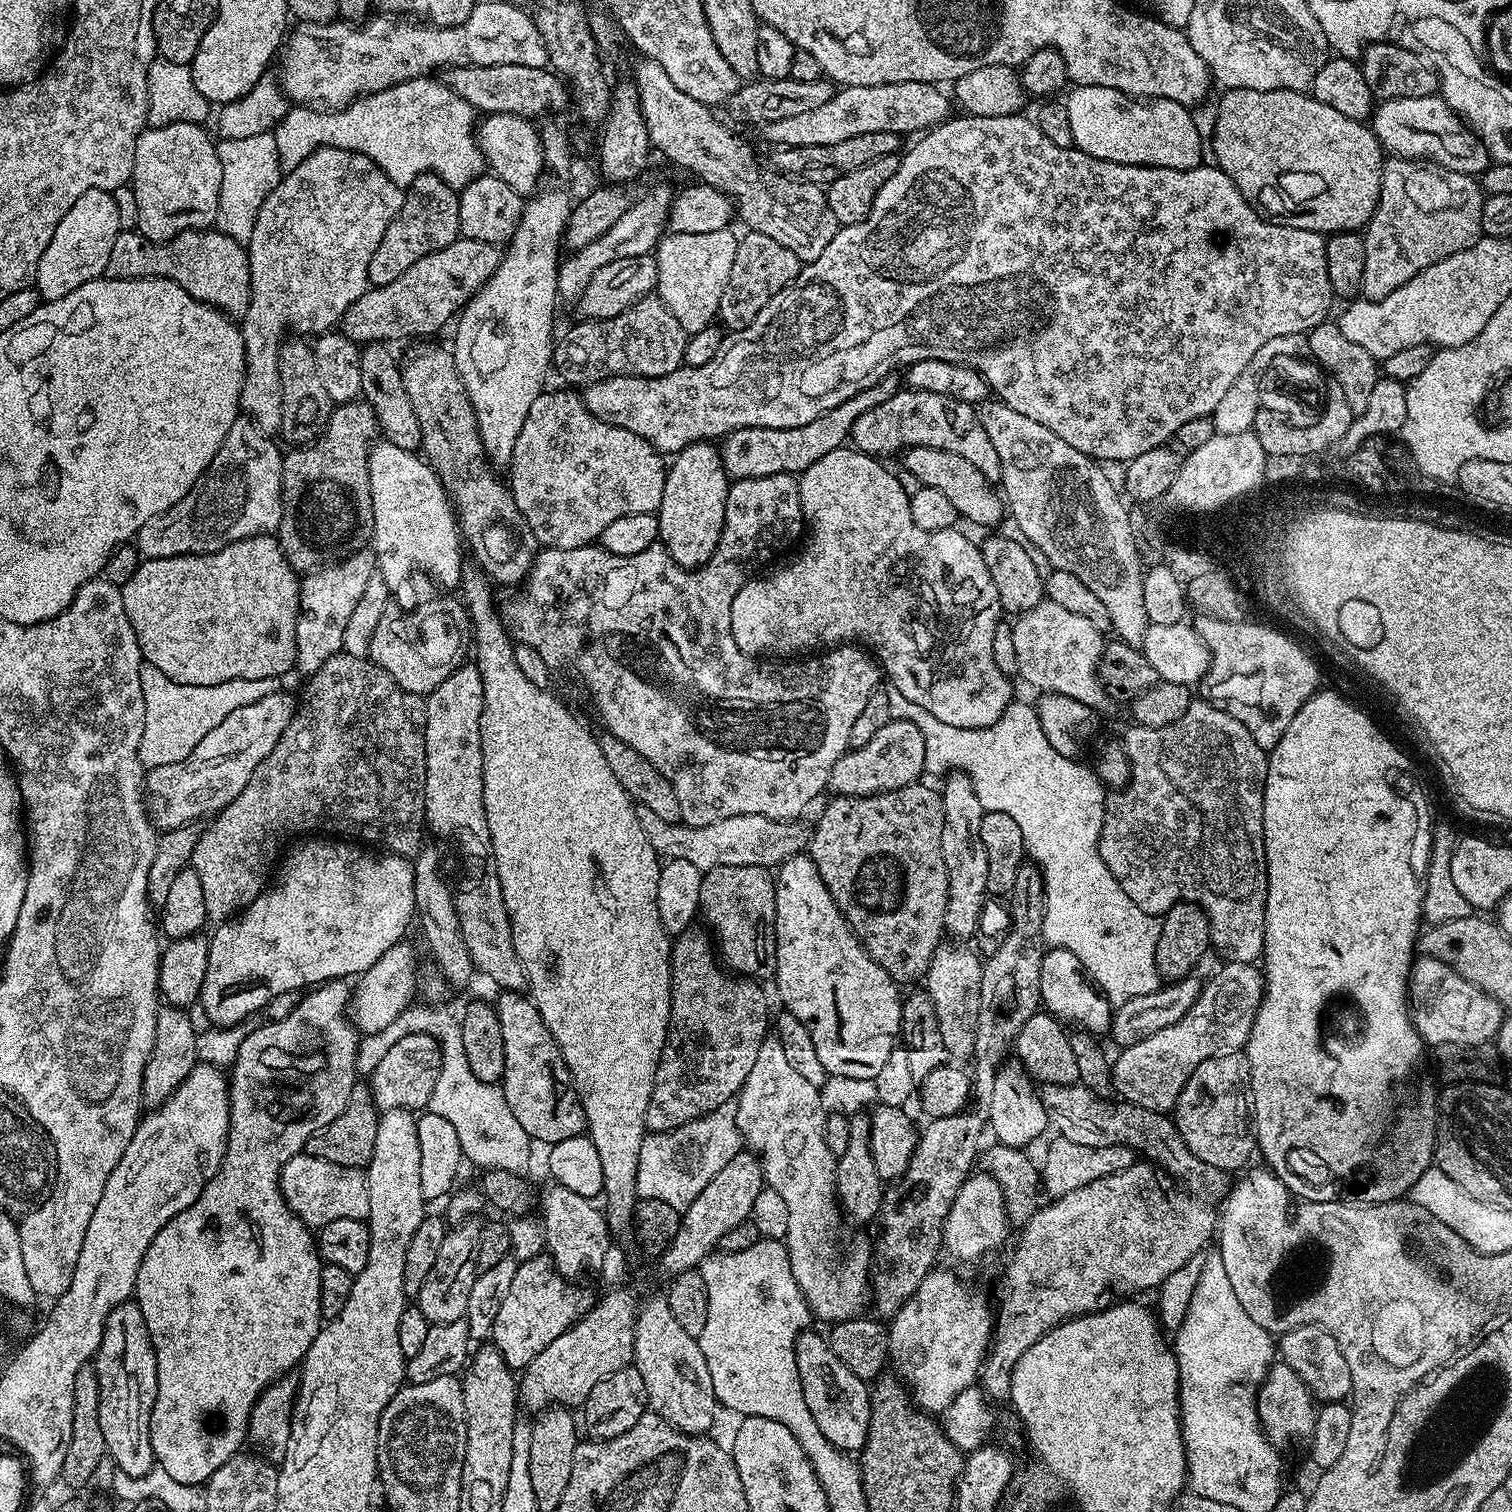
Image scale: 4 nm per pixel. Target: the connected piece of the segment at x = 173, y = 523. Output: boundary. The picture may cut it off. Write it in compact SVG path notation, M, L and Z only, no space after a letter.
M247 418L233 419L230 426L230 434L224 436L222 446L218 446L218 450L214 454L214 458L209 460L208 469L198 478L198 482L192 484L192 489L184 493L181 500L178 500L174 506L170 506L165 512L158 516L152 516L150 522L145 524L136 531L134 537L134 547L141 557L145 560L153 560L154 558L174 558L175 556L190 556L193 554L203 554L205 552L217 552L222 546L226 546L235 540L241 540L247 536L259 536L261 534L272 534L279 529L280 518L282 516L282 466L284 458L281 449L276 449L276 444L271 435L265 434L256 427L254 421Z

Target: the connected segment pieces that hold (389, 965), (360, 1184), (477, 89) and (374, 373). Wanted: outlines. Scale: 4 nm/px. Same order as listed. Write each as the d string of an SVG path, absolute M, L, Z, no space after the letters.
M408 942L395 944L393 948L386 950L386 954L382 954L382 958L378 958L378 962L374 962L374 966L370 966L370 970L360 973L351 989L350 1019L357 1033L369 1036L370 1034L378 1034L378 1030L383 1030L385 1026L390 1026L390 1022L394 1022L394 1018L398 1018L398 1014L409 1011L410 1005L413 1003L413 1001L411 1002L412 995L415 992L417 995L416 952L408 945Z
M301 1154L290 1158L280 1171L280 1192L294 1213L303 1224L318 1230L324 1224L334 1222L337 1218L354 1218L367 1221L370 1210L370 1190L367 1175L359 1168L338 1166L326 1162L326 1158L314 1158Z
M467 64L461 68L449 68L443 73L443 83L454 94L466 98L477 113L518 114L536 118L539 112L560 112L570 104L568 85L547 67L518 66L517 64L495 64L494 66L474 66Z
M387 343L366 344L360 348L360 366L362 368L362 386L360 396L364 403L374 410L374 418L379 435L395 447L415 453L422 442L422 426L418 426L418 417L414 415L414 406L410 406L410 394L402 382L400 364L392 357Z

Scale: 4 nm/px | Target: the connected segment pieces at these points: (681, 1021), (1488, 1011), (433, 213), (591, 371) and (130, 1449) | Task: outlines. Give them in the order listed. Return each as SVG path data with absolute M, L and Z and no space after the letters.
M684 931L672 940L670 1022L654 1074L648 1113L644 1119L645 1129L649 1133L669 1132L694 1118L705 1116L718 1106L729 1103L746 1082L750 1069L758 1058L758 1050L770 1034L768 996L760 989L763 987L749 977L725 971L709 933L694 931Z
M1421 955L1415 959L1409 976L1408 1009L1412 1025L1427 1045L1458 1044L1478 1048L1491 1043L1506 1017L1500 1000L1493 998L1476 984L1433 956Z
M422 172L415 176L411 184L407 185L402 210L398 210L394 222L386 226L386 234L382 234L382 242L378 242L374 258L370 258L369 285L381 288L394 282L394 278L398 278L398 274L406 274L406 270L410 270L418 258L426 258L426 254L442 250L457 240L460 236L459 205L457 189L442 182L440 176L432 172Z
M643 296L634 306L605 320L581 319L564 337L555 341L552 368L564 380L587 386L595 380L611 376L645 376L658 378L670 374L684 364L689 333L678 326L678 318L670 314L660 297Z
M134 1302L110 1310L94 1367L98 1374L98 1422L102 1422L107 1455L127 1476L145 1476L154 1466L148 1423L156 1400L156 1359L142 1310Z

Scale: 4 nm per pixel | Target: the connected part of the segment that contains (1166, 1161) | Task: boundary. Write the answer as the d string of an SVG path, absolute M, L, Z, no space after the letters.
M1079 1082L1075 1084L1045 1084L1039 1089L1039 1094L1042 1106L1048 1111L1055 1127L1056 1124L1060 1127L1059 1135L1063 1139L1078 1142L1078 1146L1133 1149L1141 1157L1147 1158L1153 1165L1163 1169L1173 1181L1181 1180L1181 1182L1176 1182L1205 1202L1213 1202L1212 1200L1220 1202L1229 1195L1229 1173L1215 1164L1202 1162L1200 1156L1194 1155L1186 1146L1180 1131L1175 1128L1171 1115L1146 1110L1137 1104L1105 1098L1097 1092L1085 1088Z

